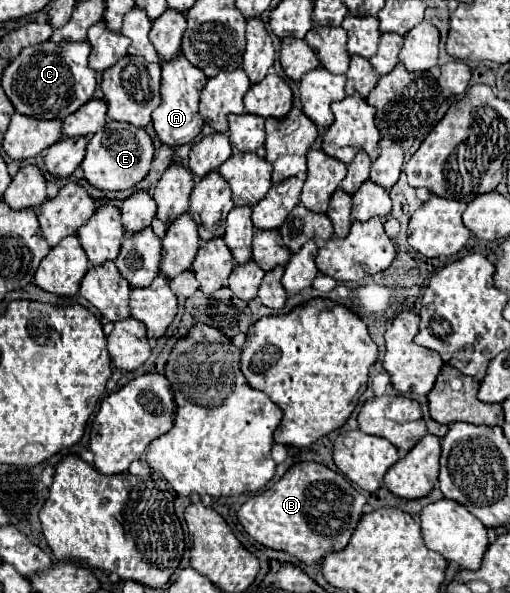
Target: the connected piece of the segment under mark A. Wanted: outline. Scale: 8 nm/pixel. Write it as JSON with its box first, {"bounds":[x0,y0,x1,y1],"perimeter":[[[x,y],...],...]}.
{"bounds":[153,54,207,146],"perimeter":[[[179,54],[169,62],[161,62],[161,104],[153,110],[153,126],[163,144],[181,146],[191,142],[203,126],[203,118],[199,116],[199,92],[207,84],[207,76],[203,70],[191,66],[191,62]]]}

